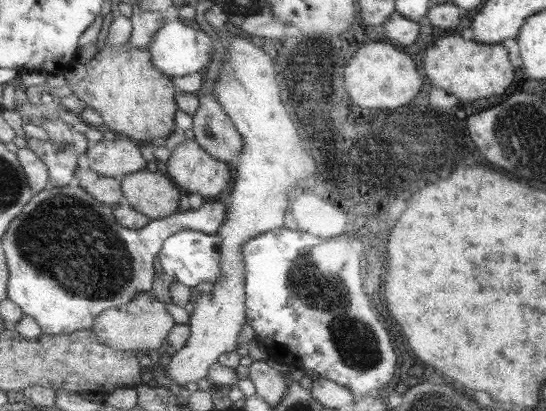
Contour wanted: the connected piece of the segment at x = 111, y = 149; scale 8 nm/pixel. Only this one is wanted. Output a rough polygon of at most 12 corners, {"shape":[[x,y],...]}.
{"shape":[[127,136],[88,149],[89,167],[119,181],[147,161]]}

